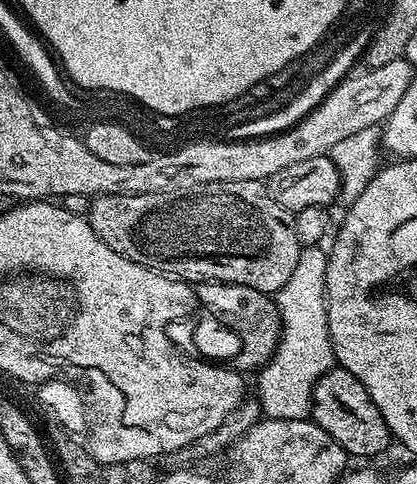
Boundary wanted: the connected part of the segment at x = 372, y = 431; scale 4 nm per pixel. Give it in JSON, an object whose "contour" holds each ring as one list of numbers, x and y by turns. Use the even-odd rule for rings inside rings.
{"contour":[[334,366,315,382,309,415,350,457,377,456,391,445,389,427,383,422,383,414,379,414,379,406,375,406,371,394,363,390,363,382,340,366]]}

